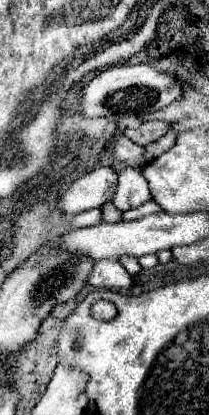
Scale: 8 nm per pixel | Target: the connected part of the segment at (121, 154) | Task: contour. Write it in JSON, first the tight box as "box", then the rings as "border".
{"box":[113,136,145,168],"border":[[[121,136],[113,144],[113,160],[115,160],[115,164],[125,164],[125,166],[141,168],[143,166],[143,156],[145,156],[145,148],[135,144],[135,142],[131,142],[125,136]]]}

